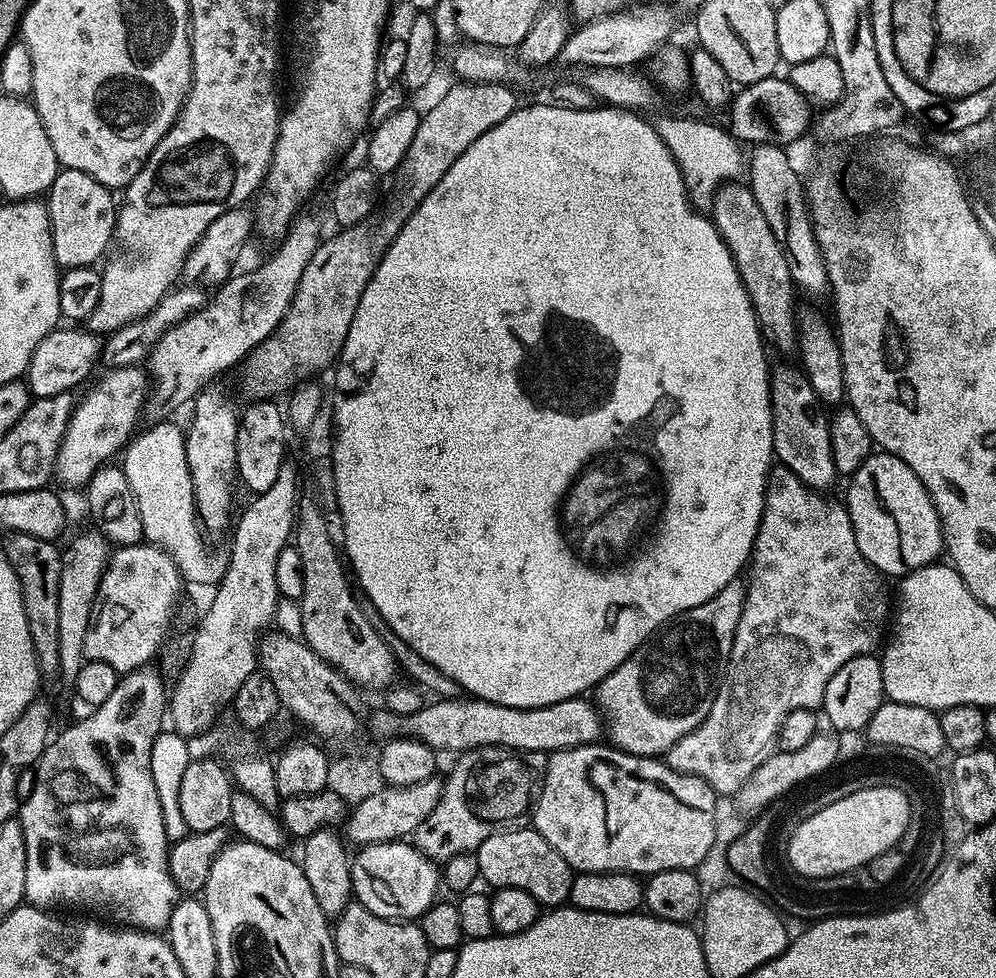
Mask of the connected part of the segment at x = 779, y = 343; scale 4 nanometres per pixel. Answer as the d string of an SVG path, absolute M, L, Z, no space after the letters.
M744 182L732 183L736 184L721 183L720 189L711 197L710 219L722 234L738 266L740 277L746 286L746 294L756 311L760 335L778 351L795 353L798 348L798 289L792 281L788 259L778 238L774 238L774 230L770 230L758 202L754 202L751 188Z

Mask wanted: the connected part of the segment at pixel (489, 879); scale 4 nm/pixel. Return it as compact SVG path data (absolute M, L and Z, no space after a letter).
M524 827L493 831L492 836L476 849L474 855L478 858L480 880L492 884L493 889L526 890L526 894L534 897L541 906L563 905L572 889L574 870L566 858L562 858L562 854L558 854L558 850L554 850L554 846L536 832L535 827Z

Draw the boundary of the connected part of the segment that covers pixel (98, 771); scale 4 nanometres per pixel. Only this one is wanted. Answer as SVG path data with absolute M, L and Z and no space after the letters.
M145 666L135 668L133 672L123 675L114 686L110 698L102 702L97 708L91 709L81 718L77 724L72 724L60 737L53 739L40 755L40 762L34 769L36 781L28 792L28 797L23 797L18 808L18 819L22 826L22 834L26 838L26 890L24 900L33 904L36 908L45 910L61 910L60 908L89 908L89 913L99 914L109 921L120 926L139 928L146 932L159 933L167 929L170 922L170 914L174 914L174 906L181 899L182 893L174 878L170 874L168 865L168 853L170 843L167 840L166 829L163 826L162 808L159 806L157 787L154 786L154 777L151 774L151 747L154 746L155 738L162 731L160 719L166 716L166 688L155 667Z

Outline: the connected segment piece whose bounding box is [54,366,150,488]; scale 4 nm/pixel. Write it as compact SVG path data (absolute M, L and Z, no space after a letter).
M143 367L113 368L105 373L105 376L84 397L82 395L79 397L76 409L72 411L72 417L66 428L62 446L58 450L55 479L57 481L60 479L62 483L69 484L72 488L78 487L79 484L80 487L87 485L88 479L97 469L103 468L105 464L123 453L137 431L136 423L140 420L140 411L143 410L144 403L150 400L150 376Z

